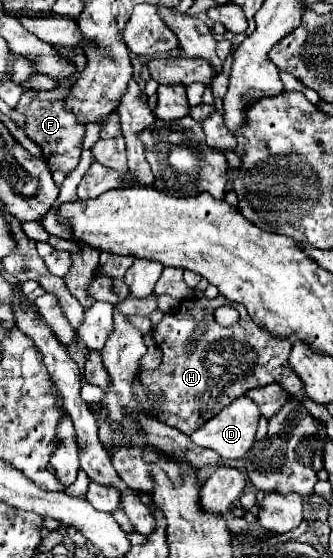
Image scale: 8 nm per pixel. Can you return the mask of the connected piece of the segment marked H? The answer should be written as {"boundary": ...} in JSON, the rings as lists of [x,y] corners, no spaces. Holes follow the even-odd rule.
{"boundary":[[[218,295],[216,299],[188,299],[184,303],[180,303],[178,307],[178,333],[176,335],[166,335],[168,333],[168,325],[164,325],[164,335],[158,335],[158,327],[154,329],[154,341],[158,343],[158,347],[162,349],[164,353],[164,359],[160,363],[158,369],[154,371],[142,371],[140,373],[140,379],[142,383],[152,389],[154,395],[160,395],[162,397],[162,411],[158,413],[158,419],[180,429],[182,433],[186,435],[192,435],[198,427],[202,427],[210,417],[214,417],[216,413],[220,413],[224,407],[228,407],[232,401],[236,401],[238,397],[242,397],[248,389],[254,389],[254,387],[264,387],[264,385],[270,385],[270,383],[280,383],[284,385],[284,389],[288,389],[290,395],[296,395],[300,399],[300,395],[304,393],[302,389],[302,381],[300,377],[292,371],[290,363],[288,363],[288,355],[290,355],[290,349],[292,349],[292,343],[290,341],[280,341],[278,337],[272,337],[266,329],[258,329],[258,325],[248,317],[246,309],[242,309],[242,305],[238,303],[230,303],[234,309],[238,309],[240,313],[240,321],[230,325],[230,327],[222,327],[216,323],[214,319],[214,311],[220,307],[220,305],[228,305],[226,297],[224,295]],[[182,319],[188,323],[188,333],[194,329],[194,323],[200,321],[200,319],[206,319],[210,325],[206,337],[200,341],[200,345],[196,347],[196,351],[186,357],[182,353],[182,345],[188,341],[190,335],[180,335],[180,323]]]}

